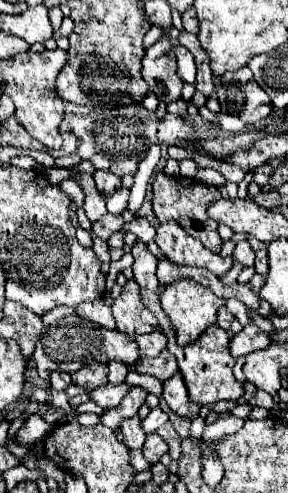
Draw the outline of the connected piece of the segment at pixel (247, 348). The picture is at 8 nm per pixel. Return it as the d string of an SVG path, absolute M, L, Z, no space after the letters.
M251 324L251 326L245 326L239 334L235 334L231 338L231 354L235 358L247 356L249 352L267 348L269 344L271 344L271 336L265 334L263 330L259 330L255 324Z

